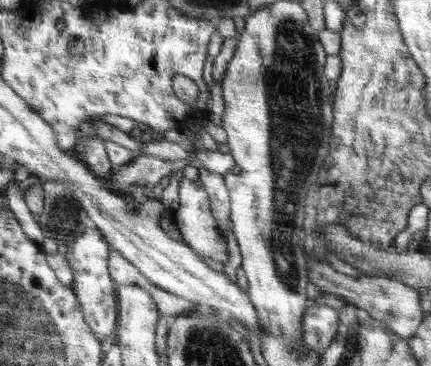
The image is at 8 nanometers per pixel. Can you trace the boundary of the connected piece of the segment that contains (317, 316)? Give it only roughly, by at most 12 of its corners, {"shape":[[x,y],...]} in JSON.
{"shape":[[309,305],[302,339],[312,349],[330,346],[340,327],[337,310]]}

